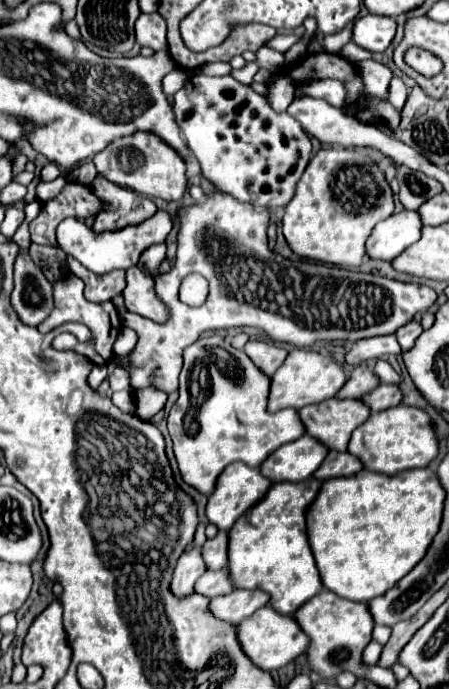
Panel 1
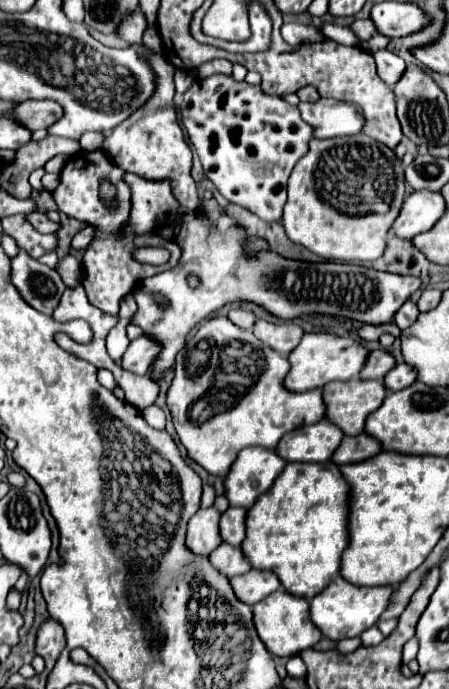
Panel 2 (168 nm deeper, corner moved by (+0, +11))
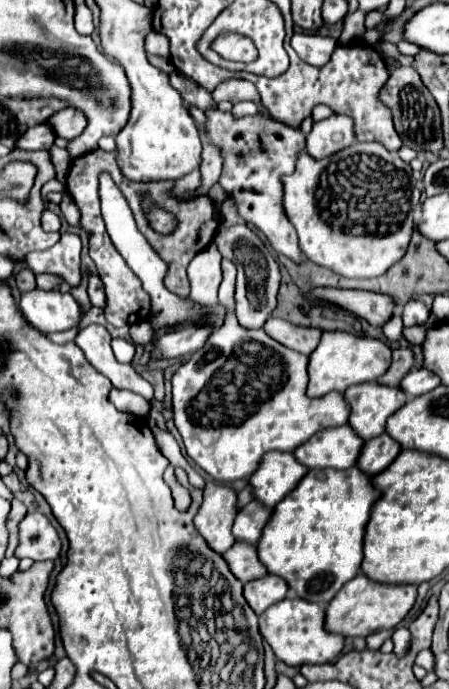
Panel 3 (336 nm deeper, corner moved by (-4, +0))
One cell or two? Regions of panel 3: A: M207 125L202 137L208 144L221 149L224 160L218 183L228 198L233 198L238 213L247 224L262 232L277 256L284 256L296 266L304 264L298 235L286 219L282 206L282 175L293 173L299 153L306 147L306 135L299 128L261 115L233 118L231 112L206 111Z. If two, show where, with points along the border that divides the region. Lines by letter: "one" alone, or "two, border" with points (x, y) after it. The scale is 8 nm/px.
A: one

